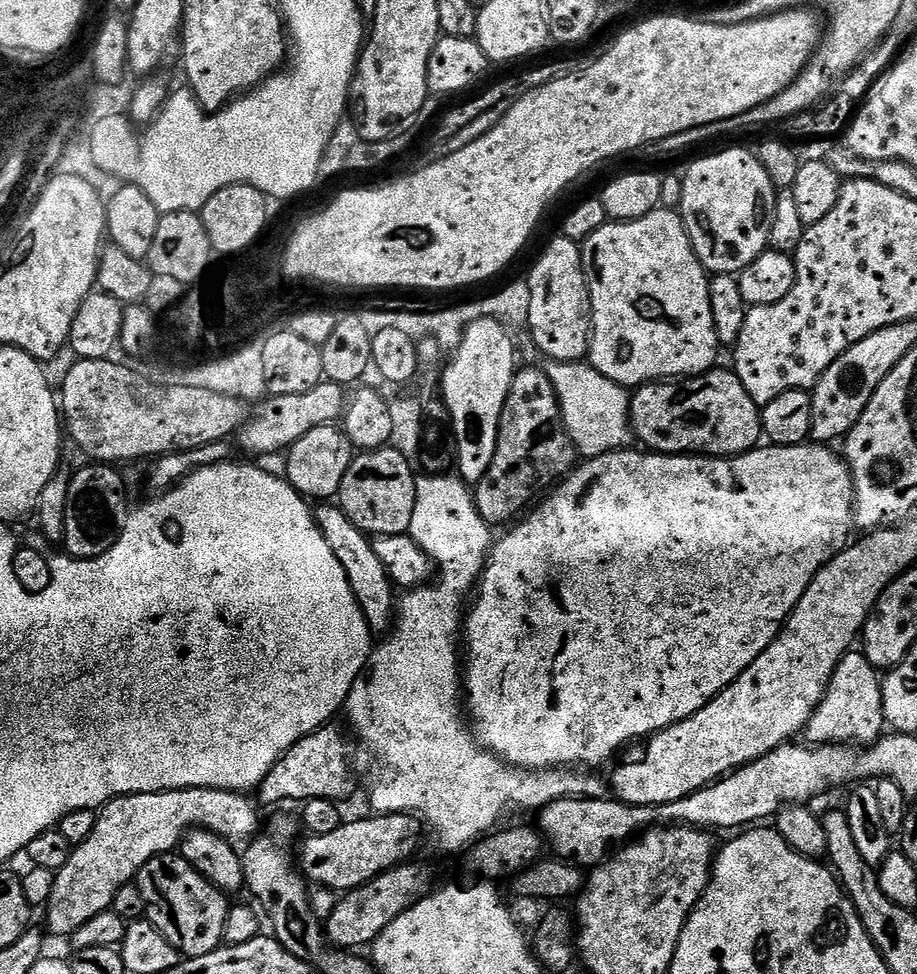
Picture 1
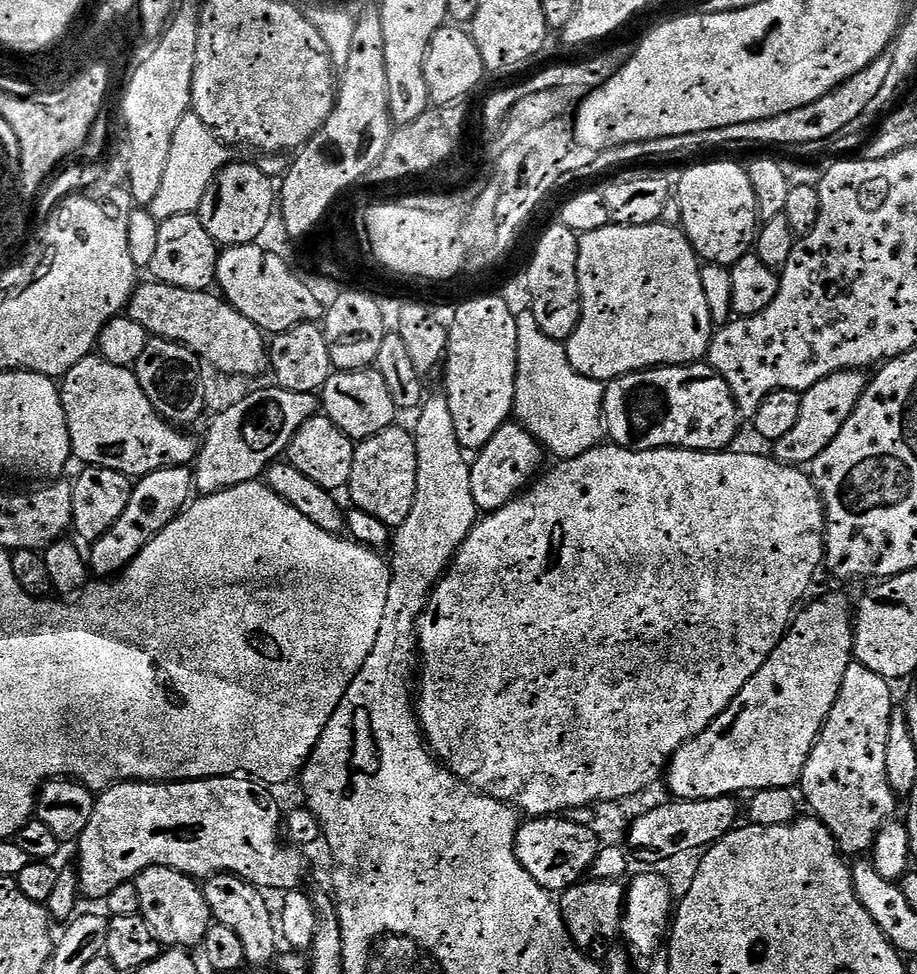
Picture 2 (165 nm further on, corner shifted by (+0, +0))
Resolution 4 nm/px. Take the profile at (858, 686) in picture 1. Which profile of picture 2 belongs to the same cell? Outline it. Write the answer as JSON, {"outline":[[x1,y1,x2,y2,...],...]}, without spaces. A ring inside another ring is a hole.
{"outline":[[852,663,800,777,799,791,812,803,815,819,828,827,837,848,849,857,871,853,882,825,897,815,898,797,886,776,886,742,894,715,892,688,874,670]]}

